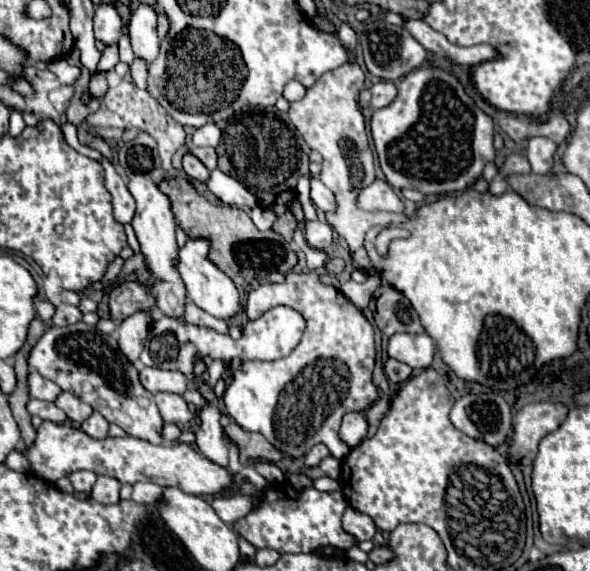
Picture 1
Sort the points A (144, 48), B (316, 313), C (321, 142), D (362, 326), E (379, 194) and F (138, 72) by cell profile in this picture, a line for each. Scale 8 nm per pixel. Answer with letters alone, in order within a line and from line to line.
A
B D
C
E
F

